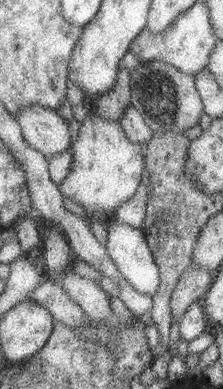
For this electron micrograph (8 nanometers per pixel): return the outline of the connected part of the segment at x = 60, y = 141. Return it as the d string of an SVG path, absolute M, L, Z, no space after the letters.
M38 103L20 110L16 114L16 120L22 125L24 139L36 150L47 157L50 155L66 153L72 144L72 130L70 124L58 114L57 108L46 107Z

